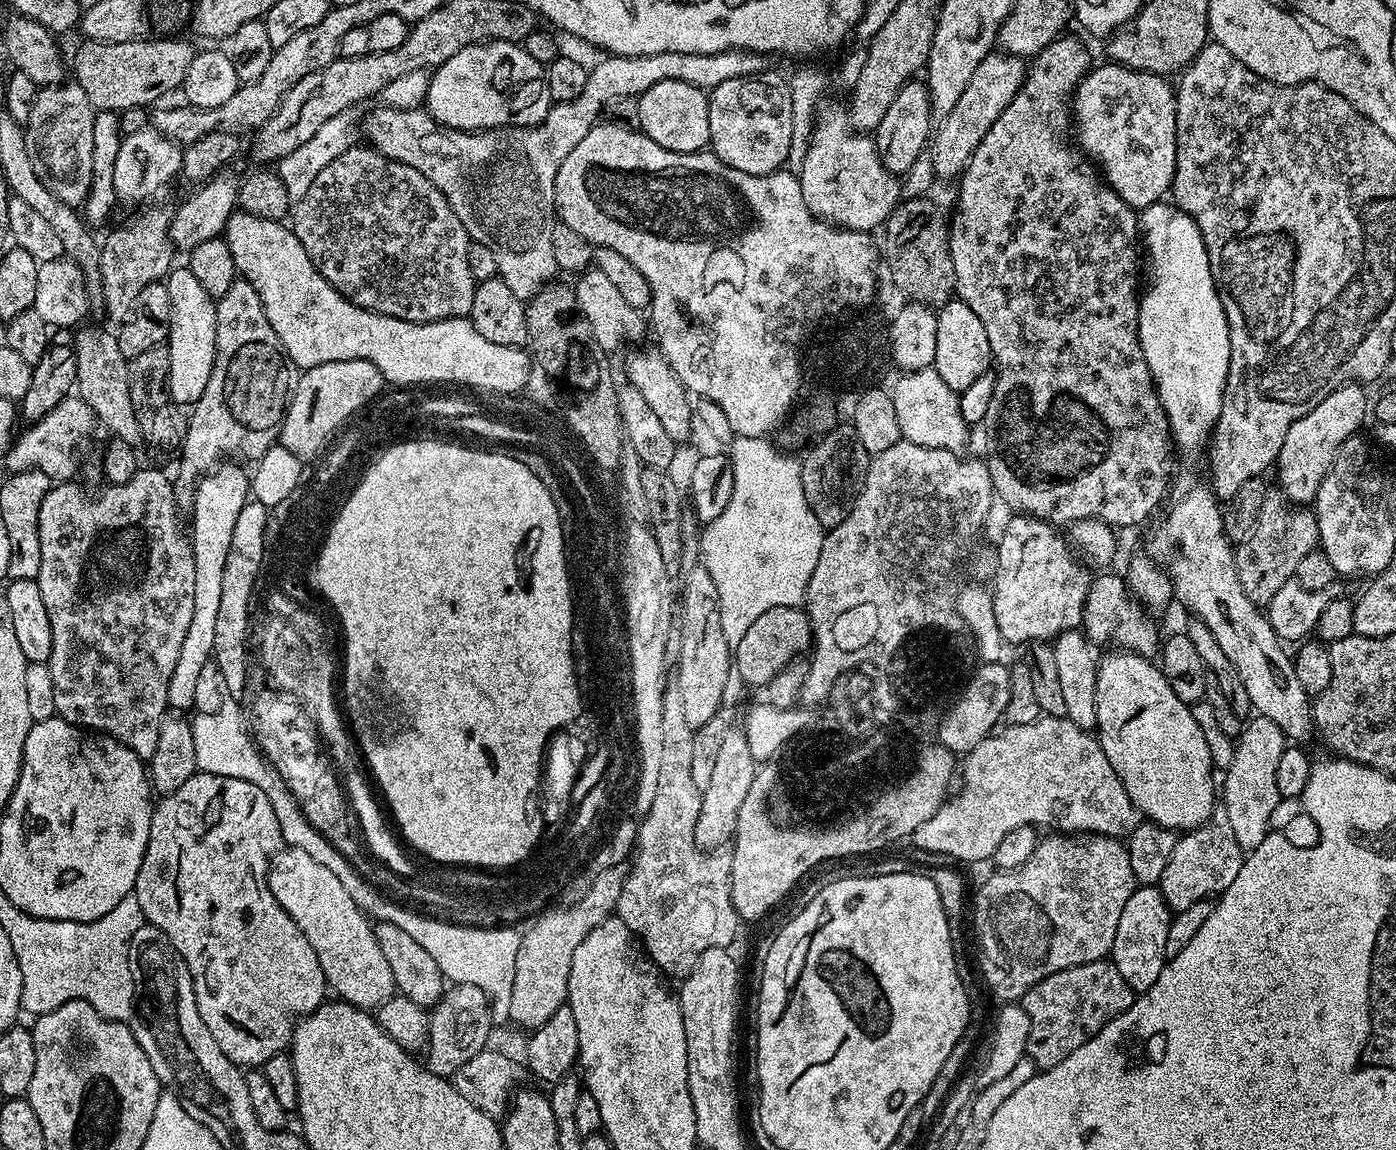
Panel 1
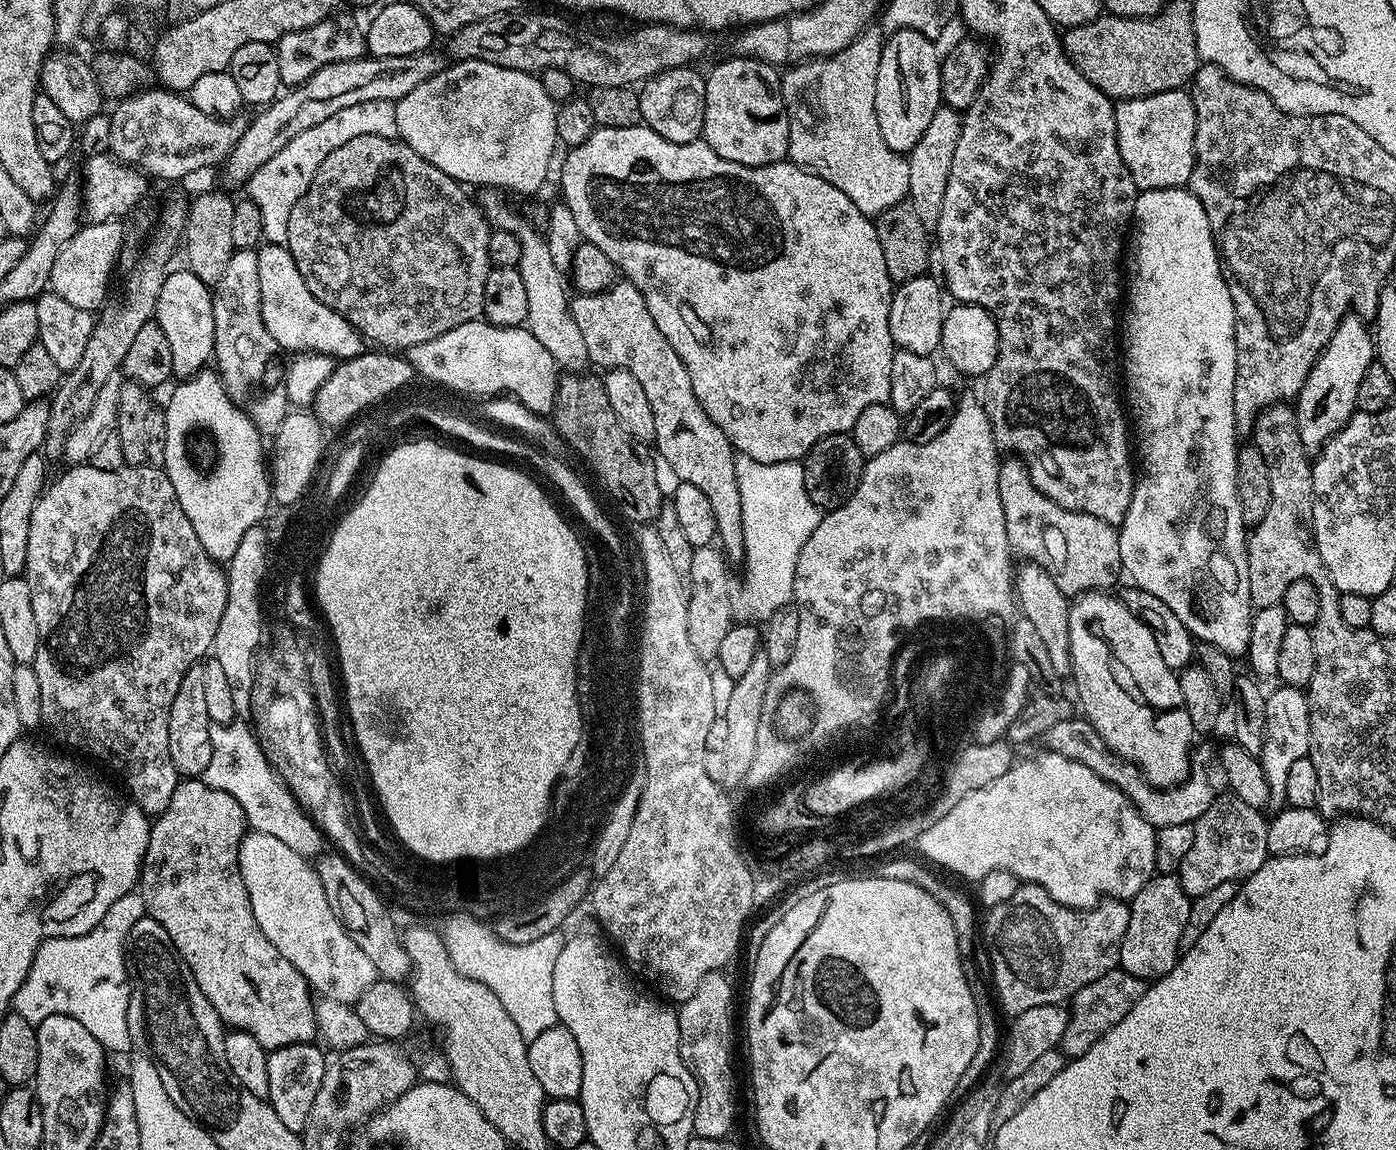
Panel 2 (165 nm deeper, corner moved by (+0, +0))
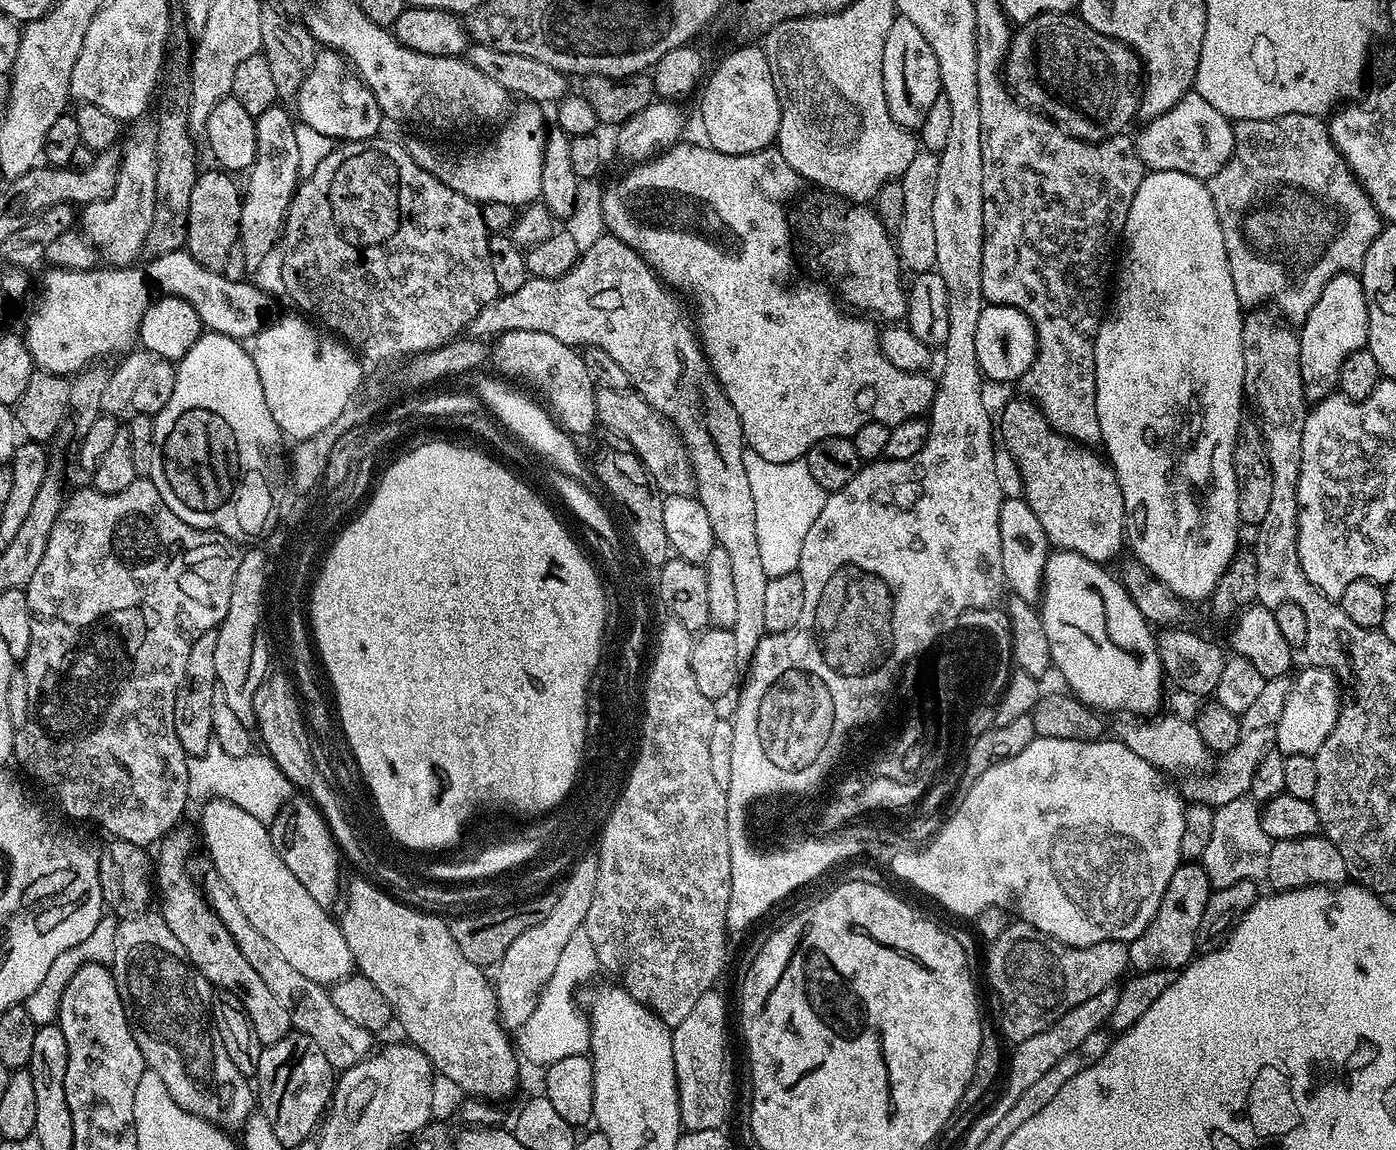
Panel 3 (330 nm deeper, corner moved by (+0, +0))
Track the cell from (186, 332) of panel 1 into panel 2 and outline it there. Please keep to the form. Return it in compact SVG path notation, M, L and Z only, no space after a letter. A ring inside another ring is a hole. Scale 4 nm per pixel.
M187 270L169 271L158 294L154 320L162 326L170 342L173 377L187 378L205 371L207 364L204 363L207 360L209 363L216 351L212 288L204 284L202 278Z

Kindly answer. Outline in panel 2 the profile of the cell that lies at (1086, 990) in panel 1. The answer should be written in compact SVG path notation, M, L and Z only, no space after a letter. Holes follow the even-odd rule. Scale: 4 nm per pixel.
M1123 970L1107 972L1102 974L1102 978L1082 986L1082 990L1078 990L1070 998L1066 1034L1062 1034L1059 1051L1068 1058L1086 1054L1086 1050L1090 1050L1090 1046L1094 1046L1094 1042L1098 1042L1098 1038L1106 1034L1106 1030L1122 1022L1122 1018L1126 1018L1126 1014L1134 1010L1134 1002L1142 998L1145 987L1145 981Z

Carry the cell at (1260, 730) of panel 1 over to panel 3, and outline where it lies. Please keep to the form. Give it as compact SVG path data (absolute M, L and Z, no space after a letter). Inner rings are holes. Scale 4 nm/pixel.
M1304 666L1304 669L1298 672L1292 680L1292 691L1286 698L1286 706L1282 706L1282 718L1278 718L1274 744L1285 756L1302 754L1315 757L1322 742L1330 738L1334 722L1338 722L1342 696L1336 693L1338 681L1327 668Z

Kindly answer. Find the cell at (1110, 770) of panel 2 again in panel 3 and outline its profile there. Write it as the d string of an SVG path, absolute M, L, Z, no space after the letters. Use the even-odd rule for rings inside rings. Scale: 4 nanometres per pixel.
M1279 676L1273 680L1265 680L1262 694L1258 694L1254 706L1250 710L1239 713L1240 733L1238 742L1226 753L1219 757L1220 769L1216 776L1211 774L1192 774L1182 787L1182 796L1185 801L1194 804L1209 804L1215 810L1226 802L1234 802L1234 798L1248 796L1252 791L1254 770L1258 770L1258 762L1270 750L1270 742L1275 741L1278 718L1282 718L1282 706L1286 706L1286 698L1292 691L1292 680L1288 676Z

